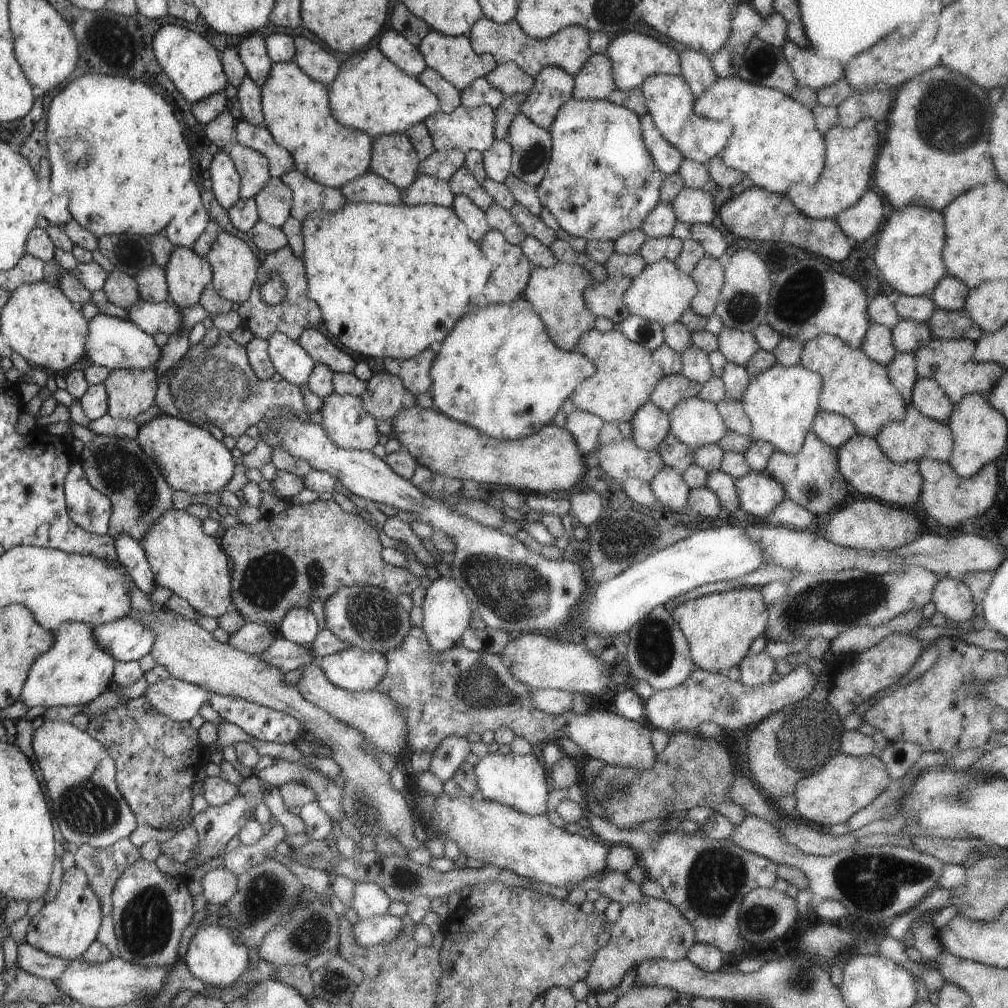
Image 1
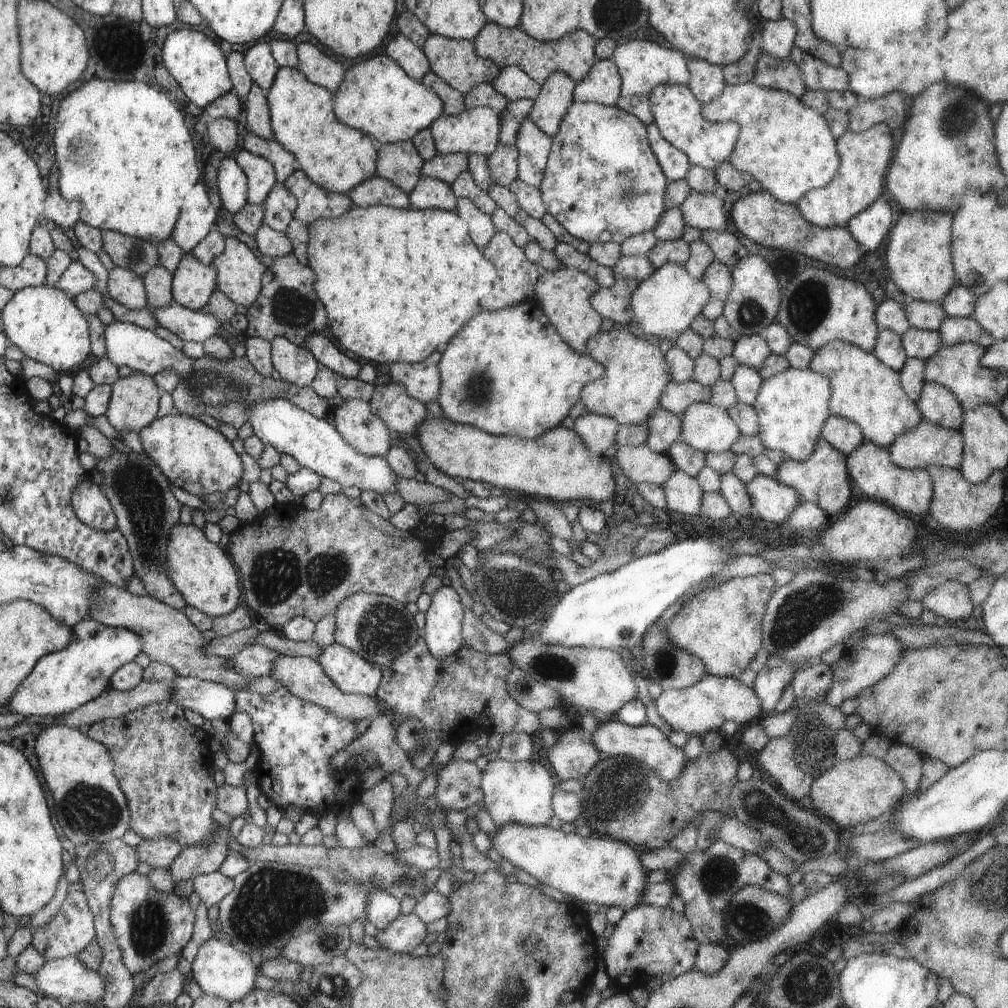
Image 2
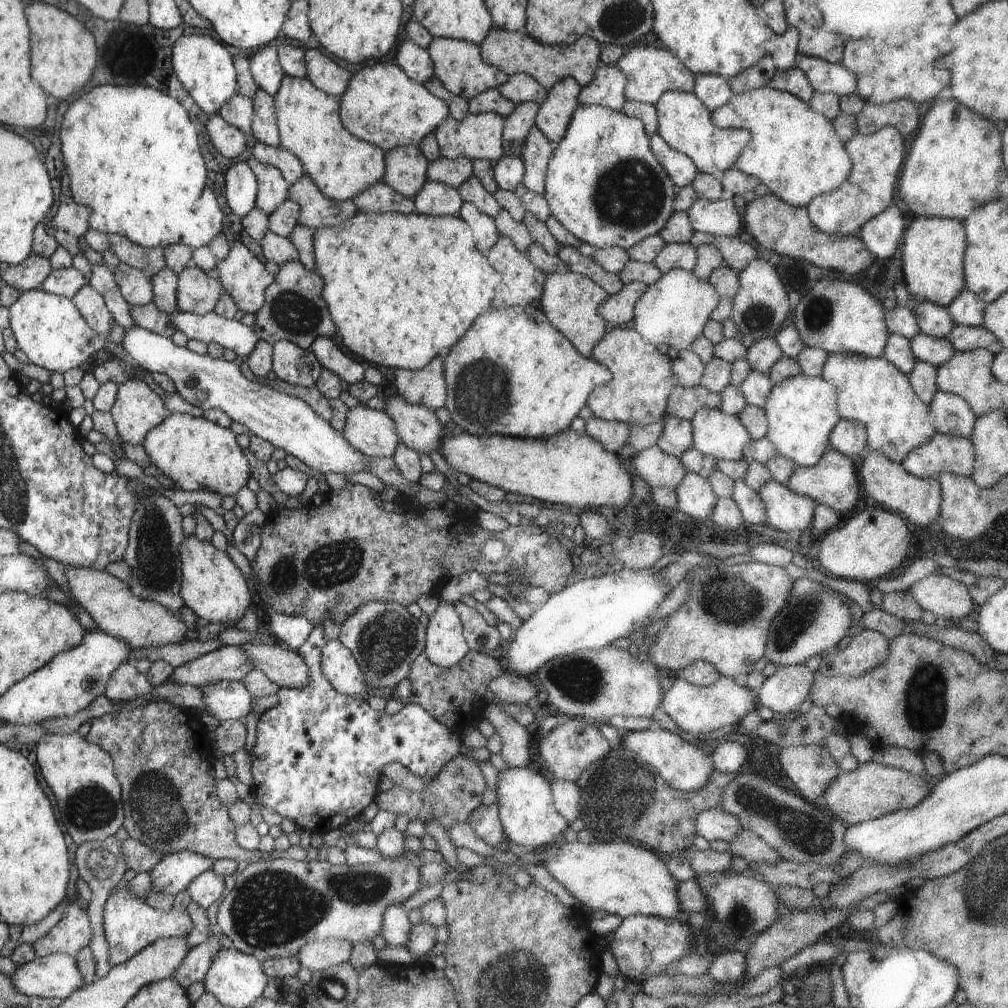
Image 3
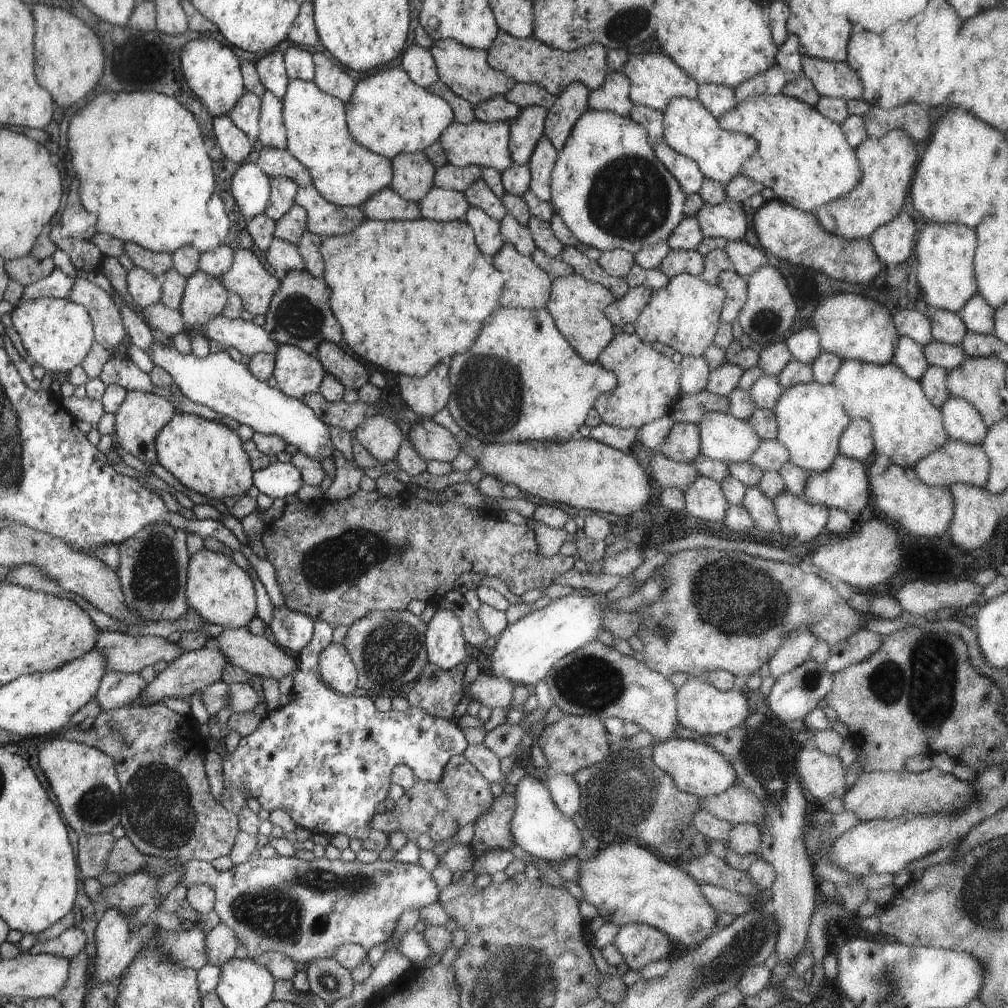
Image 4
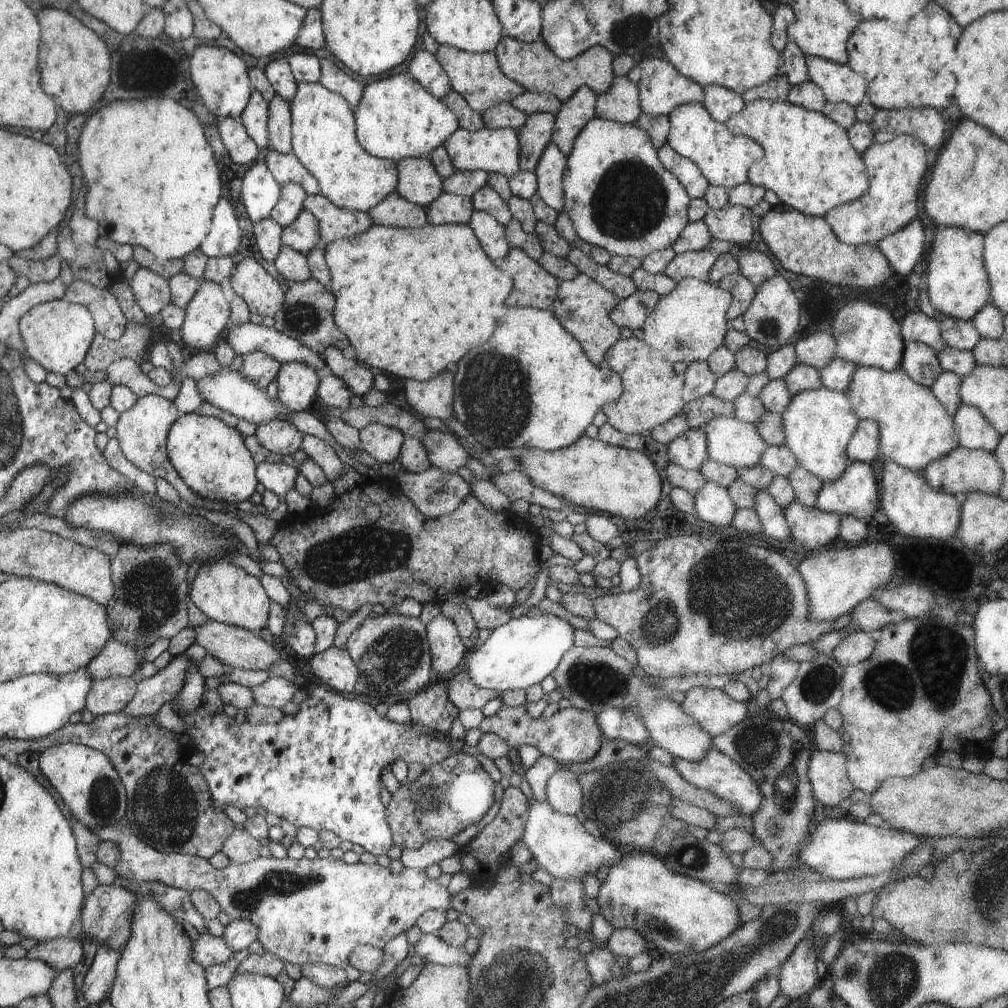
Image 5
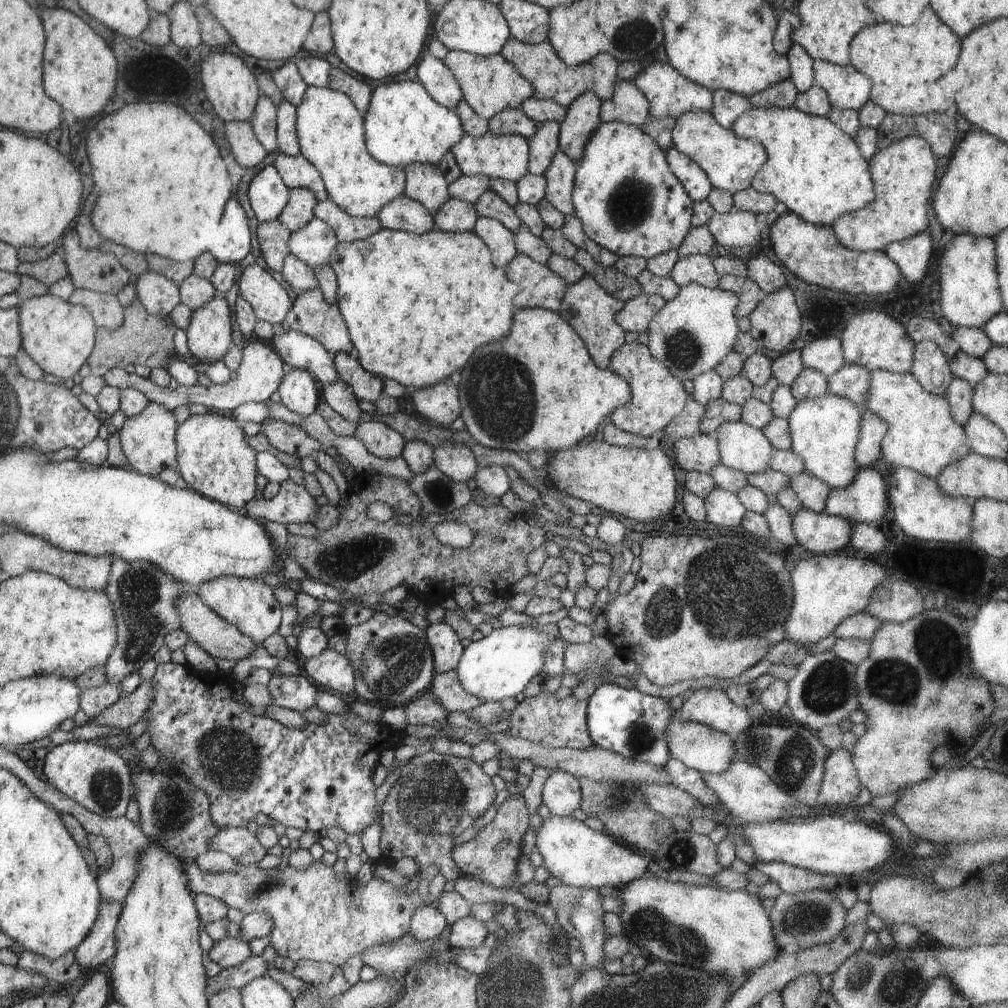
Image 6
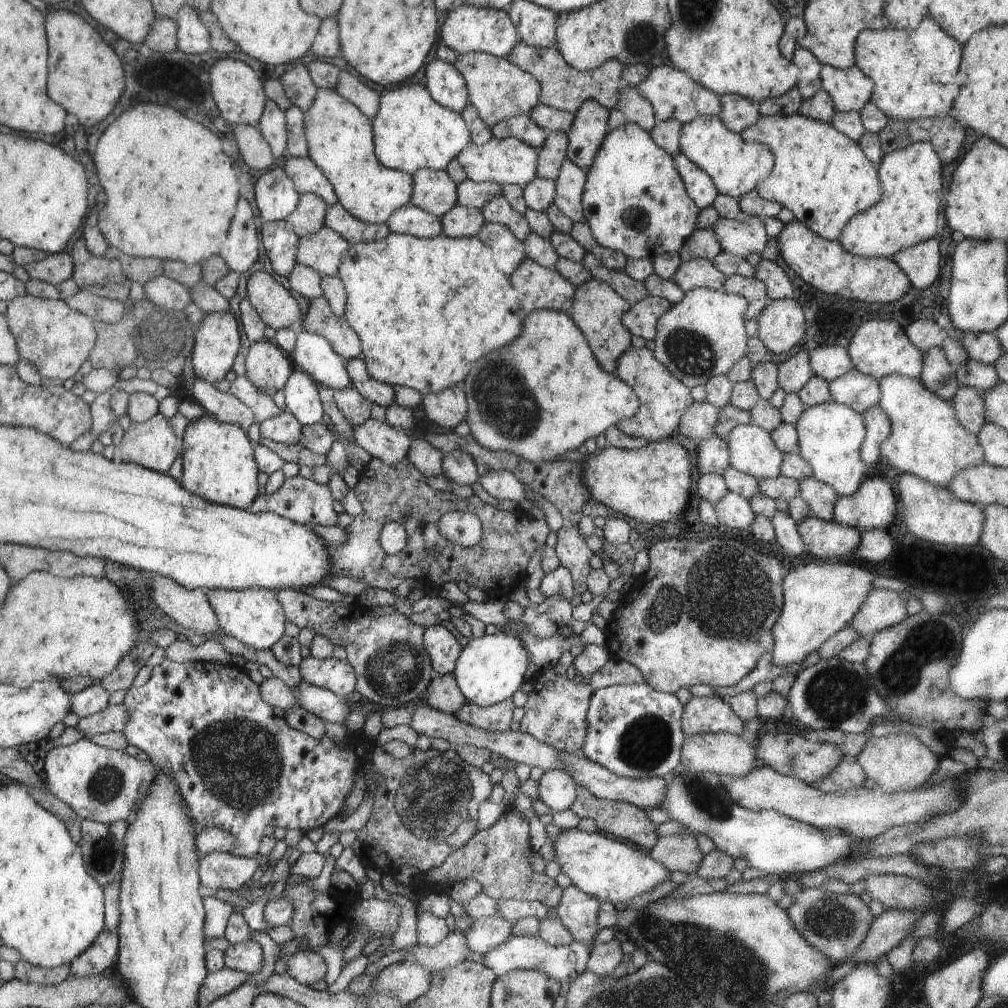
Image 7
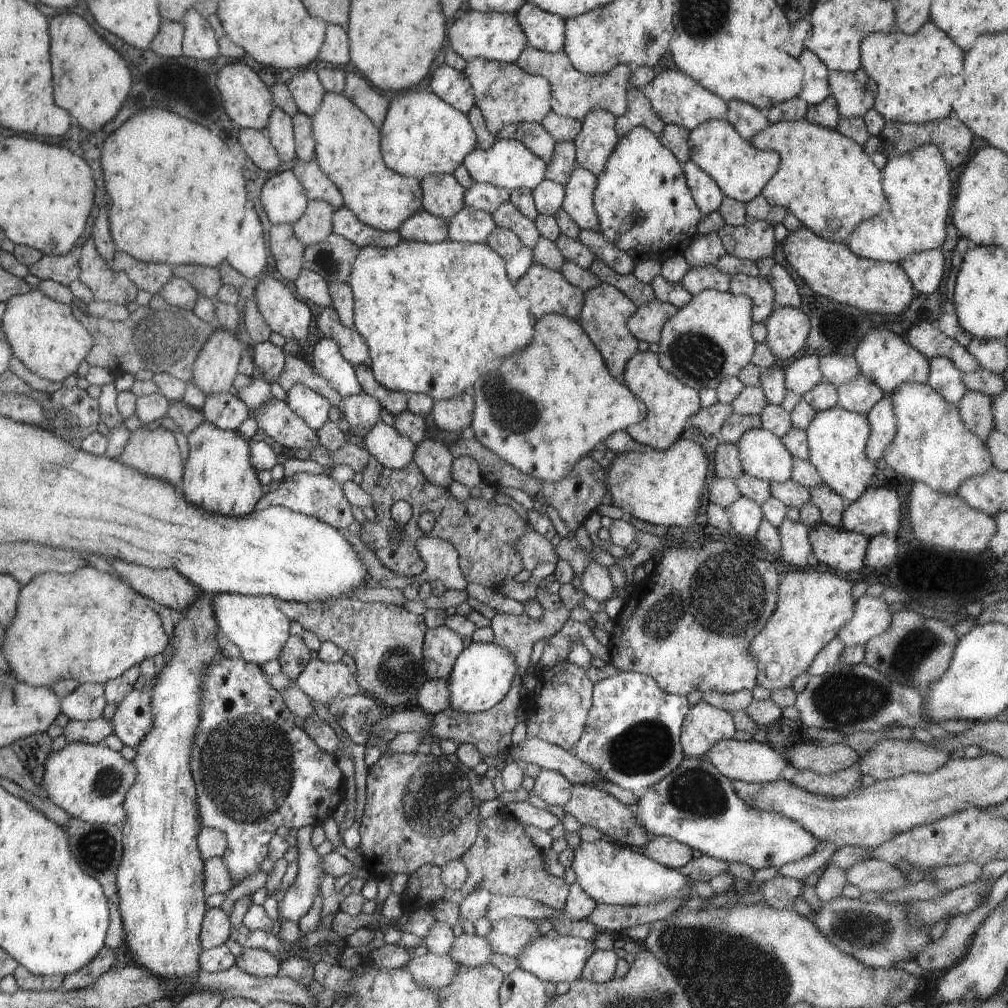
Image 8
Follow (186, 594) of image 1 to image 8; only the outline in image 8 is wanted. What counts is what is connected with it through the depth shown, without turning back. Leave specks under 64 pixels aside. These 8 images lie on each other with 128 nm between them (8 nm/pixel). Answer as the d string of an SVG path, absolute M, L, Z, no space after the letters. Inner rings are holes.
M222 593L211 595L213 600L213 613L217 621L217 628L223 637L238 646L245 661L261 665L266 661L274 660L280 656L282 646L290 638L290 620L279 605L278 599L273 596L250 596L236 593Z

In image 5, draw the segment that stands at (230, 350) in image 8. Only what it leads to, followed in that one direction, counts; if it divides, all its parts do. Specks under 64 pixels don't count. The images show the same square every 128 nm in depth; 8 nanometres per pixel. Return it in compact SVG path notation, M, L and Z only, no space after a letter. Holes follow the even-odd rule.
M204 280L185 308L179 334L181 344L200 351L210 351L218 341L224 341L228 330L230 304L222 288L213 280Z

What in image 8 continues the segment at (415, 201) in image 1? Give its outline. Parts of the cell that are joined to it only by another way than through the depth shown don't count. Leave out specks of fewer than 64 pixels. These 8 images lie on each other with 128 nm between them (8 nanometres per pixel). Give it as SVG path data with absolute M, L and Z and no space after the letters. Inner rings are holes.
M469 206L464 208L452 220L448 221L450 241L465 243L484 243L485 238L497 227L486 211L479 211Z

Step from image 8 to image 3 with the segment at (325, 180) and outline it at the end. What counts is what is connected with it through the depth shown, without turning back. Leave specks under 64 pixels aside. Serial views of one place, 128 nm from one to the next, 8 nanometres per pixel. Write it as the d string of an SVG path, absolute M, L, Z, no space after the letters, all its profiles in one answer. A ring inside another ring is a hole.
M256 142L252 152L258 162L281 170L282 176L290 185L294 185L296 180L300 180L305 175L305 166L302 165L300 158L294 156L288 149Z

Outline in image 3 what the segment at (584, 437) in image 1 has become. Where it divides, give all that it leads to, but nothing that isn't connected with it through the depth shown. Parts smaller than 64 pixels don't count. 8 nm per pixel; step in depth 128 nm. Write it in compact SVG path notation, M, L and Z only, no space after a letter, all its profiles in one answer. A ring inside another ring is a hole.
M600 418L586 420L585 434L600 442L606 450L618 452L628 444L631 426L622 422L606 421Z

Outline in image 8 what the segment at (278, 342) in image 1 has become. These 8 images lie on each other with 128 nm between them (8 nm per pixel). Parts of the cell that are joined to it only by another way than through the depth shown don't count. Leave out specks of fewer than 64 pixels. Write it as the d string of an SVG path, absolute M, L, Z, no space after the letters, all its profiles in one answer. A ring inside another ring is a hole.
M295 384L286 391L285 403L312 429L317 431L328 420L329 400L321 393L303 385Z

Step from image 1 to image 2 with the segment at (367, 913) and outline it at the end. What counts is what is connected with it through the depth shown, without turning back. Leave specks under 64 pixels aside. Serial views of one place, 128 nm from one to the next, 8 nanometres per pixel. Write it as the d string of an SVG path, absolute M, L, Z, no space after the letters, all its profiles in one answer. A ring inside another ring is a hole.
M382 890L370 892L368 904L366 904L368 922L372 923L378 931L384 930L388 924L402 916L400 904L400 899L393 898L389 893Z

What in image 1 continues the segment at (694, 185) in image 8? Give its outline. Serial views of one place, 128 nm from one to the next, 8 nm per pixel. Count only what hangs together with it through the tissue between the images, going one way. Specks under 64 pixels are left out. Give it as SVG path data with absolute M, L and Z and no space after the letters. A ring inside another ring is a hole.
M646 113L640 119L644 141L648 146L649 152L653 155L656 168L665 175L676 173L682 159L685 158L681 153L681 149L671 145L661 135L661 131L654 124L653 117L650 114Z

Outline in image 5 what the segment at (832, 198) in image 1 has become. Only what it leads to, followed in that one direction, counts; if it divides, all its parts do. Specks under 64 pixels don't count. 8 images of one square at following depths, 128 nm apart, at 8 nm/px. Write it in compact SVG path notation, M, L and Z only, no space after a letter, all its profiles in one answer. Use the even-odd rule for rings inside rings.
M907 134L895 136L885 143L872 143L861 156L870 180L869 191L859 199L834 207L825 214L836 235L846 244L877 244L890 233L904 228L918 214L920 184L928 172L926 148L917 137Z

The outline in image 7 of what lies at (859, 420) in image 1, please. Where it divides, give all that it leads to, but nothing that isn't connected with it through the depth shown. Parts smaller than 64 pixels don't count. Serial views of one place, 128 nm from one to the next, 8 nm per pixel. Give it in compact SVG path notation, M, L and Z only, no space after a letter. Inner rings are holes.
M892 373L879 380L880 408L889 416L892 431L881 446L881 456L901 474L910 473L947 487L963 468L984 462L978 437L958 421L952 401L930 392L918 377Z

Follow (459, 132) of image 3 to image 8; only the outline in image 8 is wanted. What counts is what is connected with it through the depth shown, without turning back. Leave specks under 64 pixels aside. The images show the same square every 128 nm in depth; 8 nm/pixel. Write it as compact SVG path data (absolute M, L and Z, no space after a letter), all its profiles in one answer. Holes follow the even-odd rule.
M497 139L487 149L477 146L469 155L465 156L463 165L474 183L493 184L509 191L521 188L533 191L545 179L545 172L548 170L548 164L537 153L526 148L521 141L514 139Z

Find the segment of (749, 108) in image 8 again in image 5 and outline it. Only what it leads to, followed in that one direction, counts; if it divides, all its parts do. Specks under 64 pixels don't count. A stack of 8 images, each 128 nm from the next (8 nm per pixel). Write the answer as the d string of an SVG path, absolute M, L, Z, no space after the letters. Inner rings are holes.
M718 85L704 86L704 89L705 99L701 103L719 123L725 123L746 106L744 99L736 91Z

